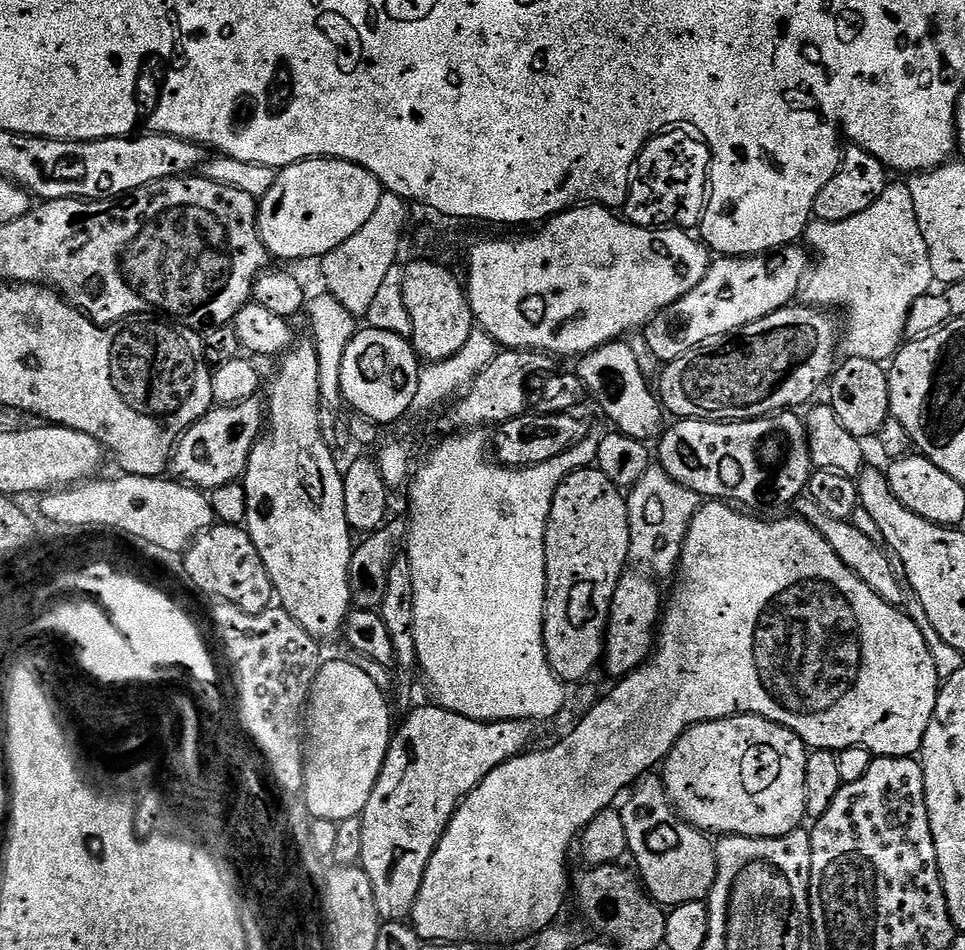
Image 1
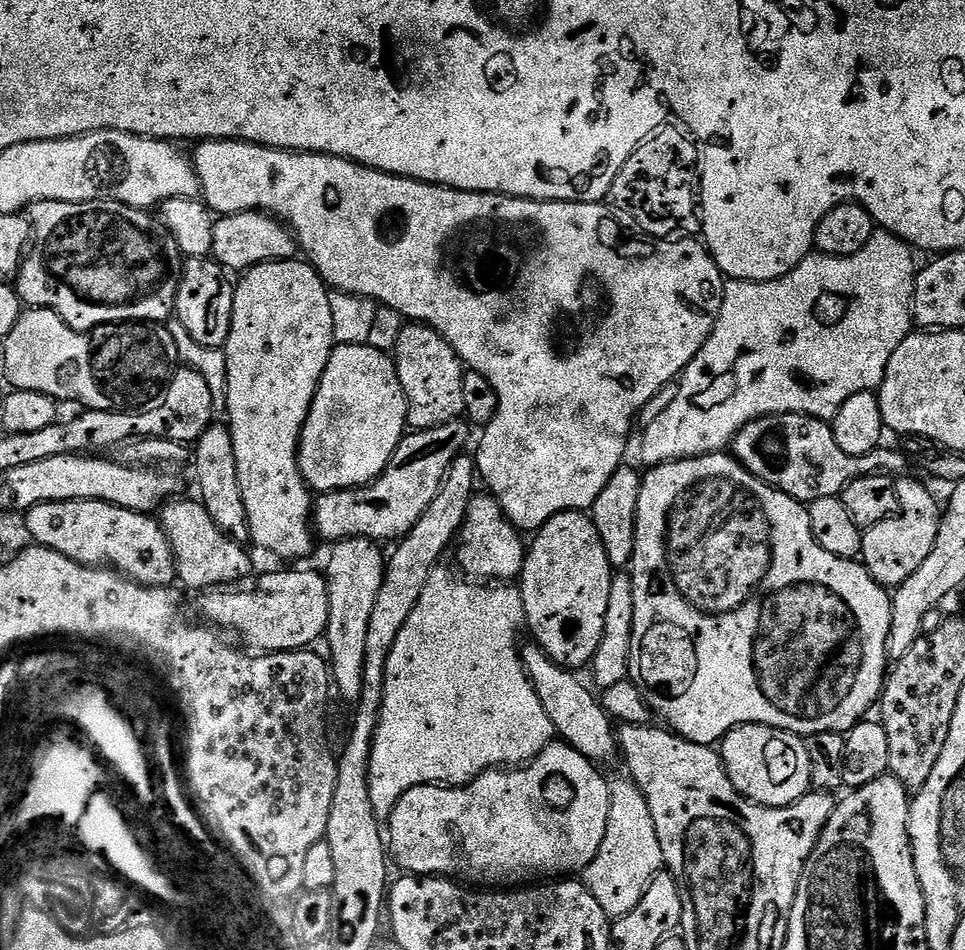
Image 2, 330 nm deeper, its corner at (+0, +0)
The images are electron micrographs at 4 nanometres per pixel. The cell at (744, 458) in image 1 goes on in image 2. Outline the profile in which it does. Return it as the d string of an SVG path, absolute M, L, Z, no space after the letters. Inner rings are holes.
M793 412L751 420L736 435L730 448L736 461L750 475L801 502L840 496L847 484L863 476L904 474L907 473L904 471L909 471L910 468L903 451L896 449L895 452L887 446L878 447L865 456L848 456L842 450L842 446L834 442L832 425L829 421Z

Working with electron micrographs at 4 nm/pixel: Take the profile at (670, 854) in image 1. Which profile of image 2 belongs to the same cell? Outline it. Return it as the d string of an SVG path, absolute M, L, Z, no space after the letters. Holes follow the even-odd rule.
M535 642L525 643L521 647L520 660L528 672L528 680L538 694L538 702L542 702L542 710L546 710L546 718L550 718L553 733L571 751L581 752L597 766L603 765L603 760L610 759L612 755L617 755L618 736L614 731L612 717L606 714L597 693L591 687L588 689L576 677L579 675L573 669L563 668L558 662L551 660Z

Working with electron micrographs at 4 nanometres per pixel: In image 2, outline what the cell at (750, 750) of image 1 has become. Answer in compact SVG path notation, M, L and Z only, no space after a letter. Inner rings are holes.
M744 724L719 745L724 769L740 795L767 808L785 808L807 796L812 788L810 754L801 737L768 724Z

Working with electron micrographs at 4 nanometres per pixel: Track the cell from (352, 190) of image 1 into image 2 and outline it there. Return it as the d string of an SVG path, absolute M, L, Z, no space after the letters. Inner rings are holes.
M239 212L229 216L220 216L216 220L210 256L225 270L243 273L257 266L267 266L275 260L291 260L297 252L298 245L295 235L271 214Z

